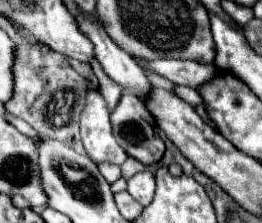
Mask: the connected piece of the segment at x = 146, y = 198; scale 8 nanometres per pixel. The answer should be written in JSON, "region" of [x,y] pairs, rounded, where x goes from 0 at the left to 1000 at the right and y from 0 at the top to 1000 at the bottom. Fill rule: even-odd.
{"region":[[[550,762],[511,780],[489,807],[489,861],[504,870],[511,897],[527,897],[542,924],[557,924],[565,906],[580,906],[588,888],[588,852],[595,852],[595,789],[580,762]]]}

